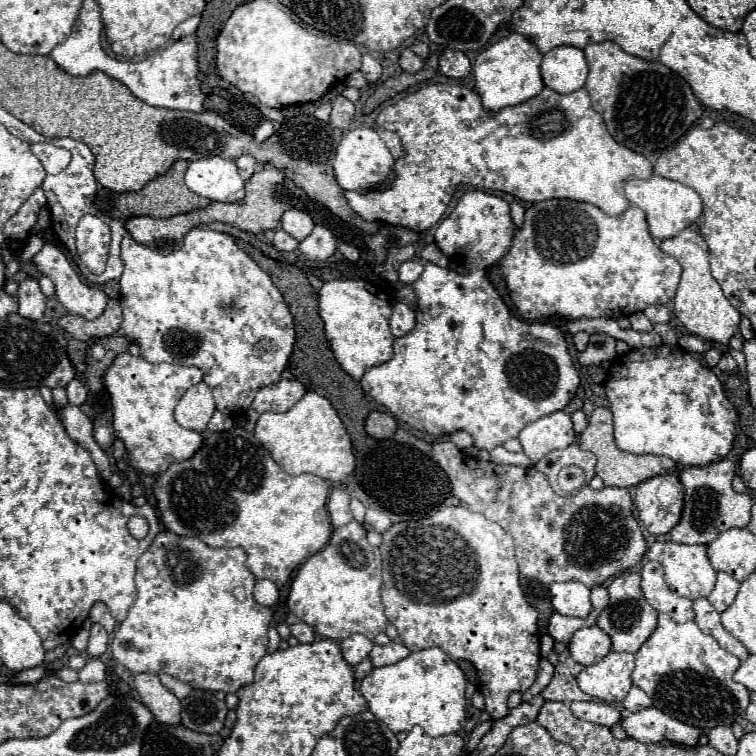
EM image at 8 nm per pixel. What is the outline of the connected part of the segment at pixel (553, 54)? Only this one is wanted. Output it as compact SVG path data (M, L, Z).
M557 46L547 52L541 62L543 84L557 94L569 94L583 88L587 72L583 50L573 46Z

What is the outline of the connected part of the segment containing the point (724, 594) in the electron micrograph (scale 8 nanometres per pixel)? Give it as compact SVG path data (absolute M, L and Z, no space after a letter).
M717 572L717 584L707 596L707 600L717 612L723 612L731 606L731 600L735 600L735 592L739 592L739 582L725 572Z

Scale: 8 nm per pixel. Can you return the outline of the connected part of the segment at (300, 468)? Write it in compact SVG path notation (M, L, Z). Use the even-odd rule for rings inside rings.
M307 392L291 410L279 414L279 412L263 412L255 424L255 438L271 452L273 460L283 466L283 470L287 474L317 474L323 480L331 480L331 482L343 482L347 480L347 476L353 472L355 468L355 456L353 456L353 446L351 446L351 438L345 432L343 422L339 420L335 408L331 406L331 402L323 396L319 396L317 392Z

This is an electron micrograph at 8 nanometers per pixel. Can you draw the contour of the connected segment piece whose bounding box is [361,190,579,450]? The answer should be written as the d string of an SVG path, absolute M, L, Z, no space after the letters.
M483 190L465 192L453 212L435 230L435 242L443 254L461 256L468 273L459 274L449 268L425 264L423 274L413 284L417 294L415 328L395 338L395 354L389 362L369 368L361 378L361 386L371 398L389 408L397 420L419 432L443 436L465 430L477 448L493 450L509 438L515 438L523 426L563 410L579 388L579 374L567 352L563 332L545 322L523 322L513 316L485 276L485 268L493 266L511 246L513 230L515 224L509 214L509 204L503 198Z

